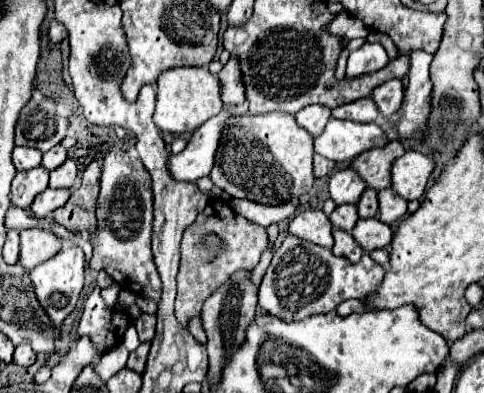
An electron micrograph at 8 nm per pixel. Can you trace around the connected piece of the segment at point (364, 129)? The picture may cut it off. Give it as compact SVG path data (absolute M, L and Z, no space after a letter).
M331 118L323 134L315 138L315 154L333 162L351 162L361 152L387 144L383 130L377 124L359 124Z

